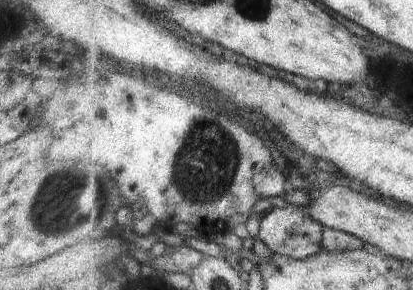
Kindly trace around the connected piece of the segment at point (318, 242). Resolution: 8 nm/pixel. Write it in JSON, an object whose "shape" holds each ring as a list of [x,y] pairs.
{"shape":[[[287,207],[275,208],[271,212],[261,215],[262,226],[258,236],[273,254],[295,259],[311,259],[317,253],[323,253],[324,229],[323,223],[313,219],[309,208]]]}

